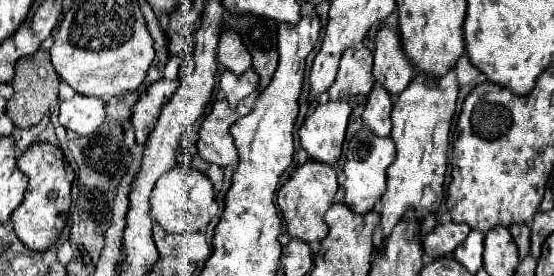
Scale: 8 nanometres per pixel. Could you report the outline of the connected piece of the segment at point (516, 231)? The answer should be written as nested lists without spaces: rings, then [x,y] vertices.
[[[512,225],[510,233],[520,249],[520,259],[524,259],[530,253],[530,229],[526,225]]]

